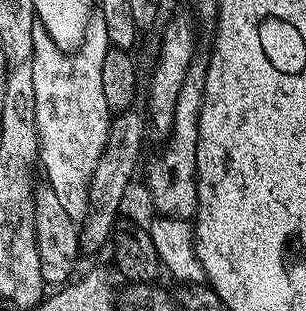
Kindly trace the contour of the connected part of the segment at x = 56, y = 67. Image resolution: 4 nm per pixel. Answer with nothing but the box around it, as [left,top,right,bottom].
[33,16,111,223]

